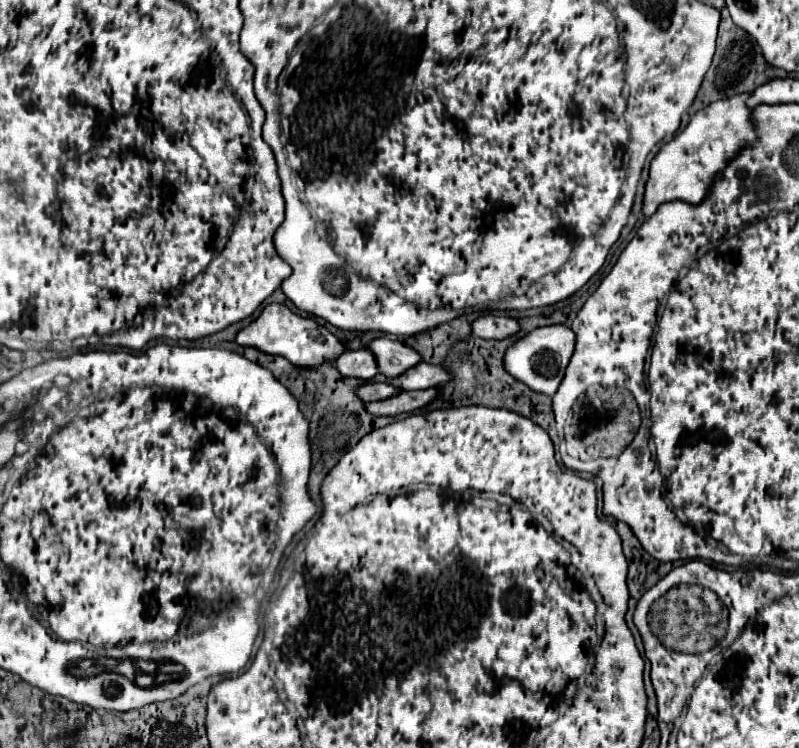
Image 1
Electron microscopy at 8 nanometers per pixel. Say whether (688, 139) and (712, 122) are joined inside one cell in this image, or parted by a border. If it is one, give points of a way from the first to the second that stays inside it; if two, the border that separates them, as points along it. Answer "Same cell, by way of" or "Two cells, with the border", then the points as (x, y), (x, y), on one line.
Same cell, by way of (700, 127)

